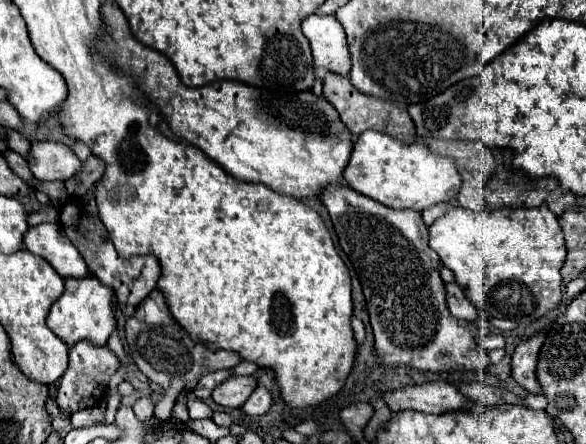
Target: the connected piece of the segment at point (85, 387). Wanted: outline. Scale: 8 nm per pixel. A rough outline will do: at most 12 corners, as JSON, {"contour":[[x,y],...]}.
{"contour":[[87,340],[69,348],[57,406],[67,414],[105,396],[119,358]]}

